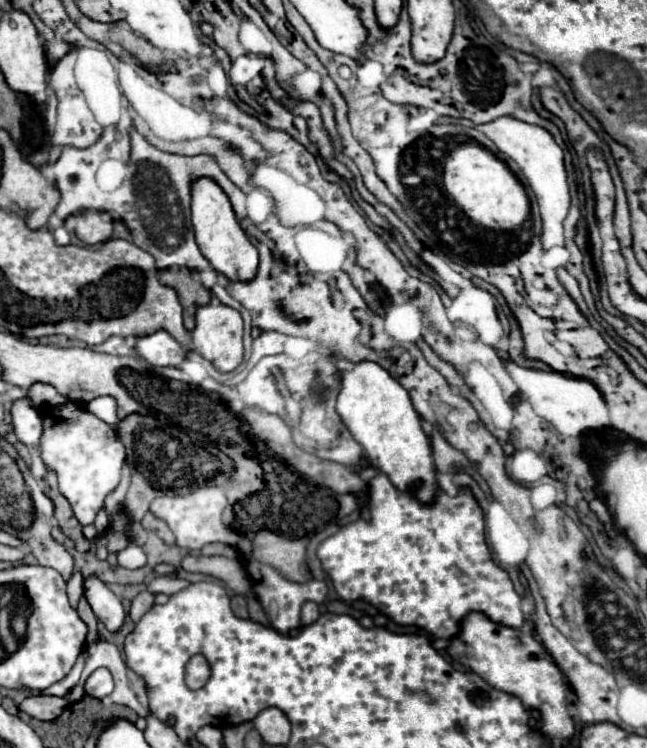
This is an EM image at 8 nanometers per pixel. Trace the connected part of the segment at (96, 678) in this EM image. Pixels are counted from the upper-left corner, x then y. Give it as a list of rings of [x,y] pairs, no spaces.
[[[96,669],[88,677],[84,689],[86,689],[88,695],[92,695],[96,699],[104,699],[104,697],[108,697],[114,691],[114,679],[110,677],[108,669]]]

